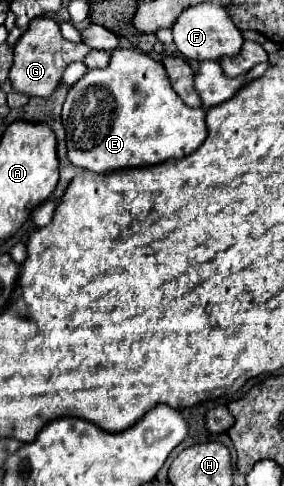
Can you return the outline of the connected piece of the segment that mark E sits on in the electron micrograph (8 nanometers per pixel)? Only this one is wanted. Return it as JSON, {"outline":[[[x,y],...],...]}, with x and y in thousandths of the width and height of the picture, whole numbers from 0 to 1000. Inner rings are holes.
{"outline":[[[401,101],[380,138],[317,142],[239,187],[218,224],[239,327],[338,356],[634,327],[683,315],[725,286],[718,241],[718,224],[669,224],[634,208],[563,126],[479,101]]]}

